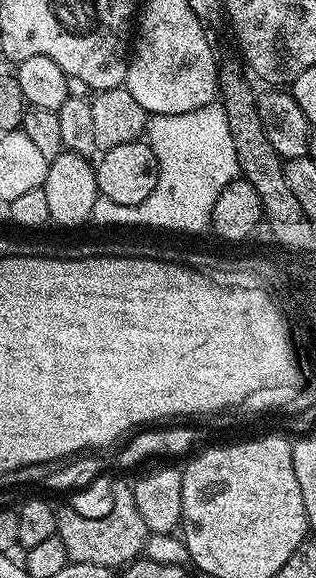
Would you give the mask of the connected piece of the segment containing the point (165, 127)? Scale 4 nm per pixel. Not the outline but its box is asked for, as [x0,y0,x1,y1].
[92,103,241,233]

